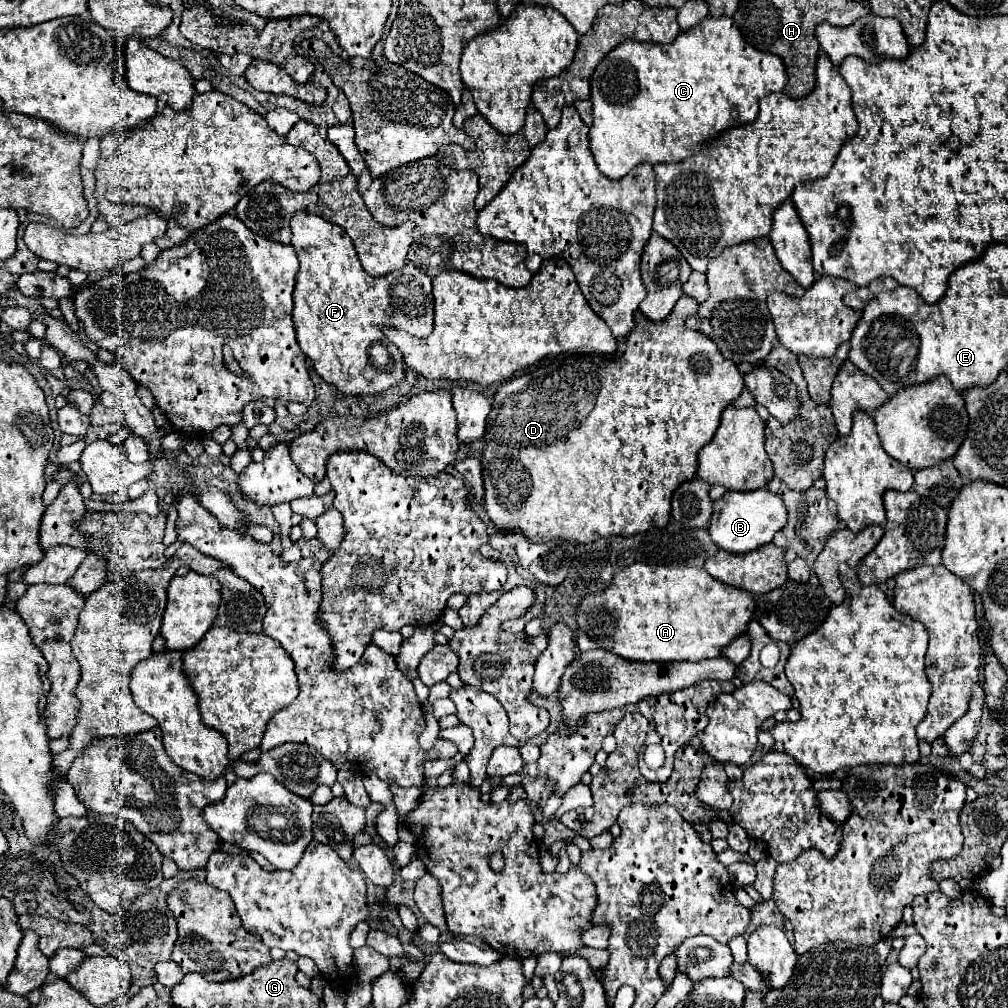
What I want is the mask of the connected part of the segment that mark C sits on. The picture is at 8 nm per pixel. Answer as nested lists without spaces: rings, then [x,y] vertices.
[[[707,16],[705,22],[699,22],[693,30],[681,30],[669,44],[625,40],[615,46],[603,62],[599,62],[591,76],[591,154],[599,170],[613,180],[623,178],[641,162],[659,164],[685,160],[693,154],[693,150],[701,150],[701,144],[719,132],[753,122],[759,114],[759,98],[771,92],[781,92],[785,84],[787,74],[781,58],[749,46],[729,16]]]

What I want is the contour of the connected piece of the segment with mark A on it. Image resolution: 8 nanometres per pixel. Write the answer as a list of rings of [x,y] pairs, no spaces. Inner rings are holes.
[[[635,562],[627,566],[627,574],[617,574],[611,584],[599,594],[587,594],[577,606],[577,624],[591,640],[603,650],[613,650],[613,654],[639,662],[673,662],[687,660],[699,662],[705,658],[721,656],[721,648],[727,646],[735,636],[743,634],[747,622],[755,610],[753,596],[745,590],[727,586],[715,580],[703,568],[689,566],[649,566]]]

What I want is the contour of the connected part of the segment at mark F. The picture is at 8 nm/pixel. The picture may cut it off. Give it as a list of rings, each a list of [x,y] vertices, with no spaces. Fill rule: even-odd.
[[[309,212],[293,214],[291,232],[291,246],[299,256],[293,320],[303,354],[313,360],[313,368],[325,382],[349,396],[367,396],[397,384],[403,378],[403,358],[397,346],[385,340],[381,328],[397,326],[413,330],[415,336],[429,336],[433,330],[431,278],[413,264],[381,278],[369,276],[345,230]]]

